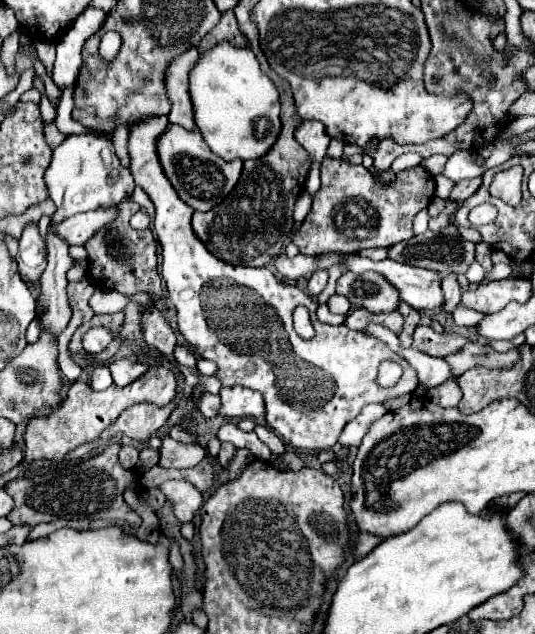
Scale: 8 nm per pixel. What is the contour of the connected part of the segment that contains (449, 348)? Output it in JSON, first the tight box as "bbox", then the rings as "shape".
{"bbox":[412,326,468,358],"shape":[[[418,326],[412,342],[416,350],[436,358],[446,358],[450,354],[456,354],[462,350],[464,344],[468,344],[468,338],[456,332],[434,332],[430,326]]]}

